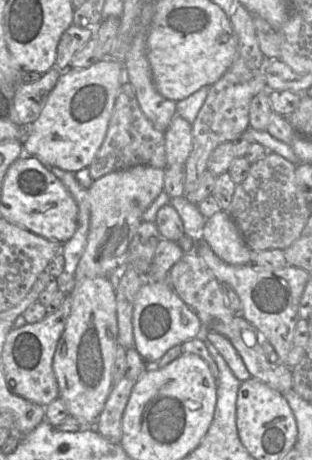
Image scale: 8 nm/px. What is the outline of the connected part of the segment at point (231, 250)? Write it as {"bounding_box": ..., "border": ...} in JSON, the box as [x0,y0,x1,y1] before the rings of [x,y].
{"bounding_box":[202,211,251,265],"border":[[[219,211],[206,219],[202,238],[222,261],[230,265],[248,265],[251,250],[231,216]]]}

